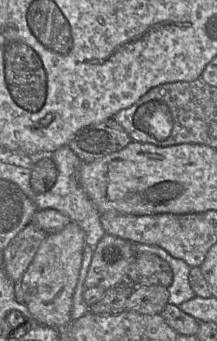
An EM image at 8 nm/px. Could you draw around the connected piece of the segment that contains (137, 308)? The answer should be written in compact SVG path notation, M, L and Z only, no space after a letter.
M135 285L126 301L126 310L141 314L160 314L168 304L169 291L160 285Z

